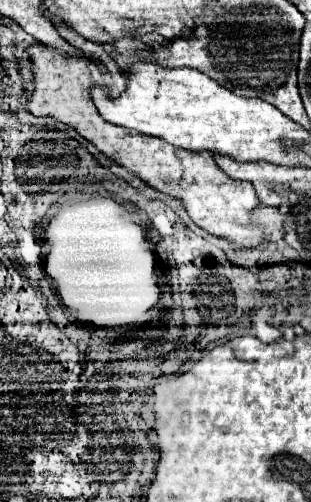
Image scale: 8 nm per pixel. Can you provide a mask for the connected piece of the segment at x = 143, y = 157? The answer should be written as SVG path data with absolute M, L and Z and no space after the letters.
M94 44L92 54L90 52L86 54L84 50L84 54L74 56L60 54L48 46L30 46L26 52L32 62L34 74L34 92L30 100L24 104L26 112L34 116L52 116L58 122L74 128L82 138L90 140L102 154L134 172L148 186L180 200L196 226L204 228L212 236L230 240L234 250L256 248L264 240L264 232L260 228L254 228L250 220L250 212L262 204L250 182L238 182L228 178L216 166L212 154L208 152L190 152L174 148L162 138L134 134L128 128L106 122L98 114L90 98L90 88L94 84L102 84L108 86L114 96L118 96L124 90L126 82L126 78L120 72L100 74L100 62L114 62L102 44Z

